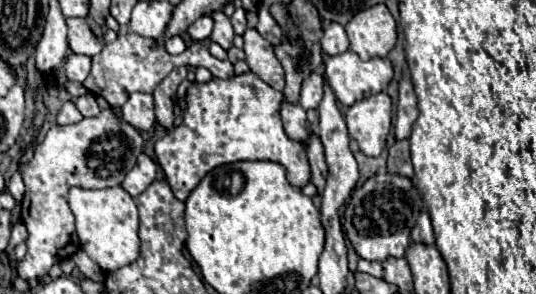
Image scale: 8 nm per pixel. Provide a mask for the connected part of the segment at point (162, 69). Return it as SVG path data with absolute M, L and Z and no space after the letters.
M119 30L117 40L111 44L105 44L101 54L97 54L97 58L93 58L93 68L91 68L89 76L85 78L83 86L95 96L103 96L111 106L121 108L133 92L153 92L159 86L159 82L177 66L195 66L195 68L203 66L215 78L233 76L233 64L229 60L213 58L209 54L209 48L203 46L201 42L193 42L191 46L187 46L187 50L183 54L171 56L161 44L157 44L157 40L139 36L131 30Z

